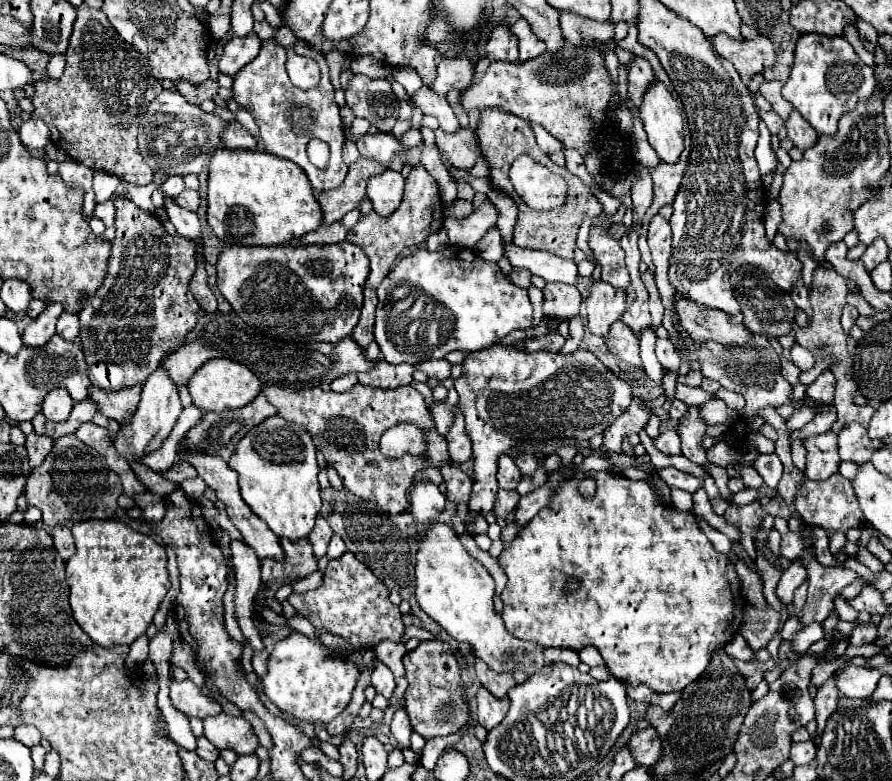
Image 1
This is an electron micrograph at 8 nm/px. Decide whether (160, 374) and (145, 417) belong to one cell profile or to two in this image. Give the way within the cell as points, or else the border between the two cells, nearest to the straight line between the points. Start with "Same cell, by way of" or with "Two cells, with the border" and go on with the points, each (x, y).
Same cell, by way of (157, 396)

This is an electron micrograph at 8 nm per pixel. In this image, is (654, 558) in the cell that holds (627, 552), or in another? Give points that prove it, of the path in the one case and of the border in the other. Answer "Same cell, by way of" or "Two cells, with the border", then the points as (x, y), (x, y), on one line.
Same cell, by way of (637, 559)

